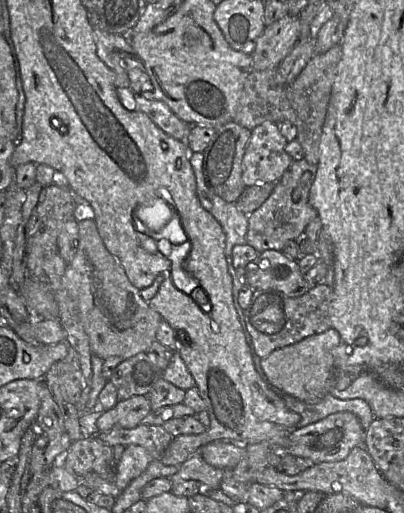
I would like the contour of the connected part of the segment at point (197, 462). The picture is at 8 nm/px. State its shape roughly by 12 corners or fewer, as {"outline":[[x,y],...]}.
{"outline":[[199,451],[169,477],[173,483],[195,480],[204,491],[219,489],[233,470],[209,465]]}

